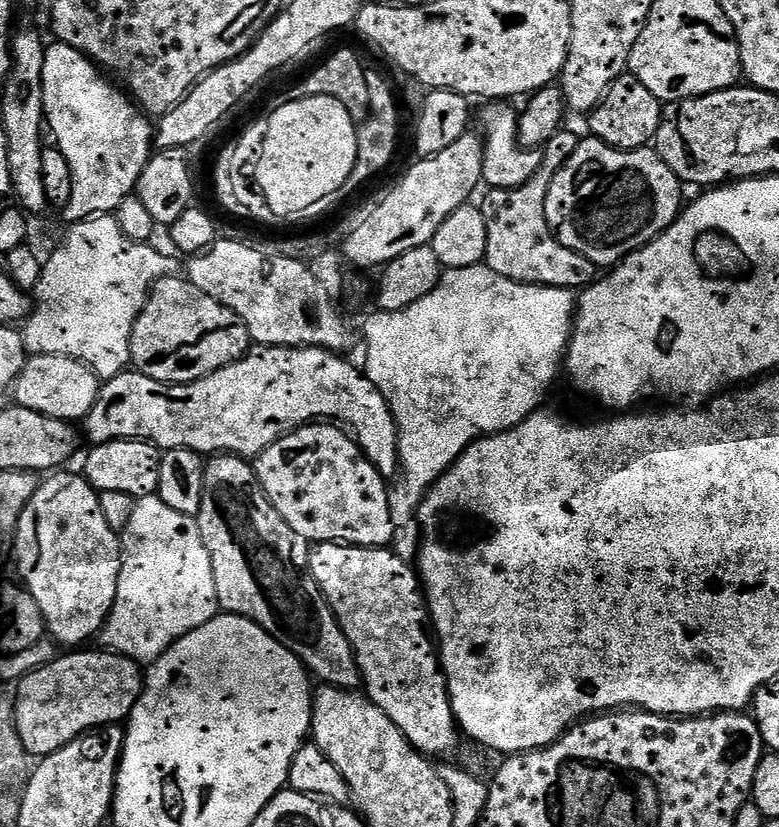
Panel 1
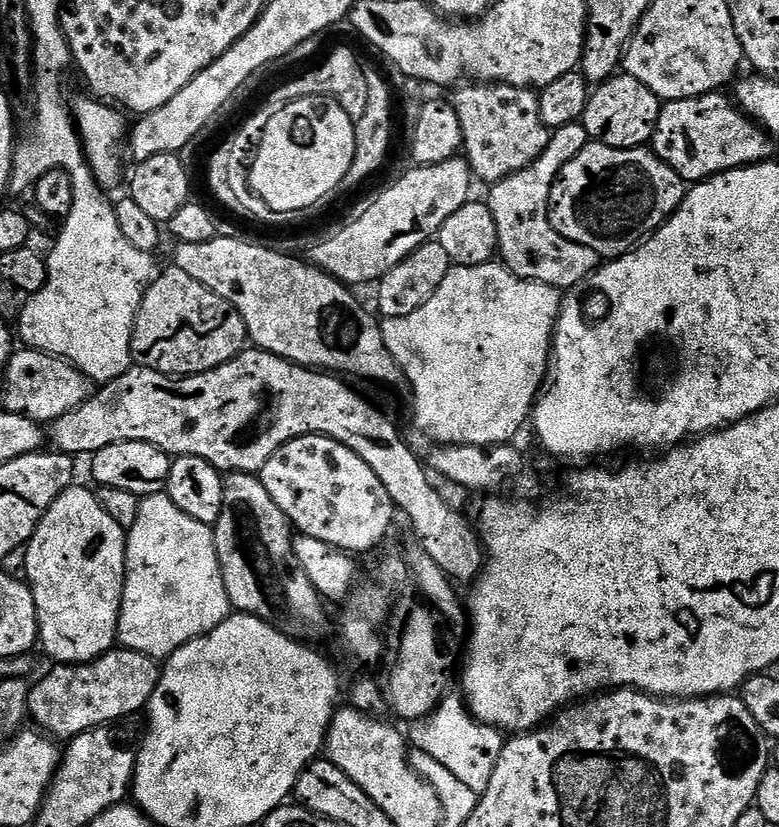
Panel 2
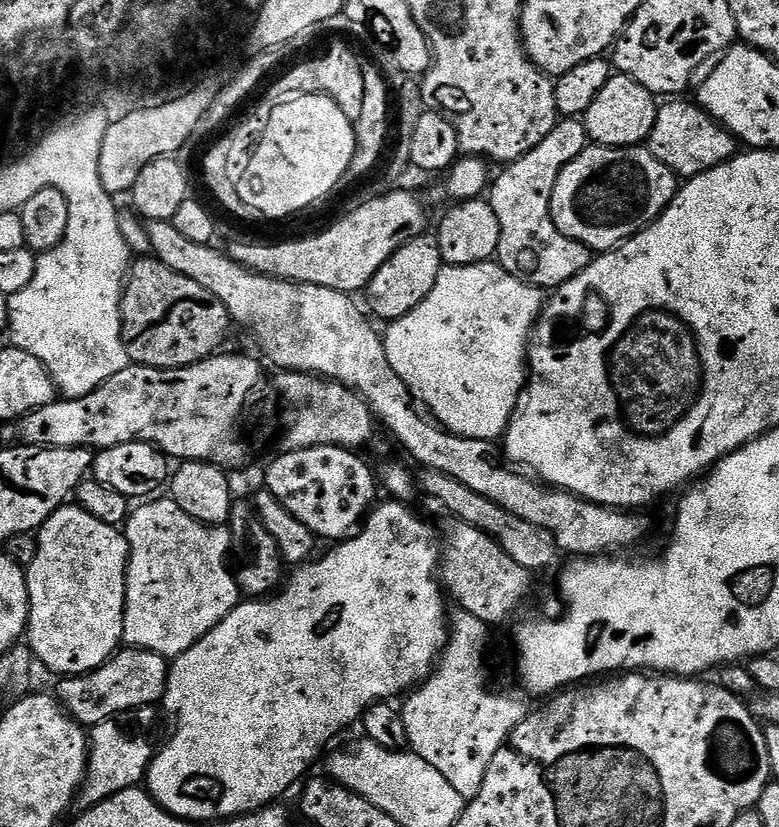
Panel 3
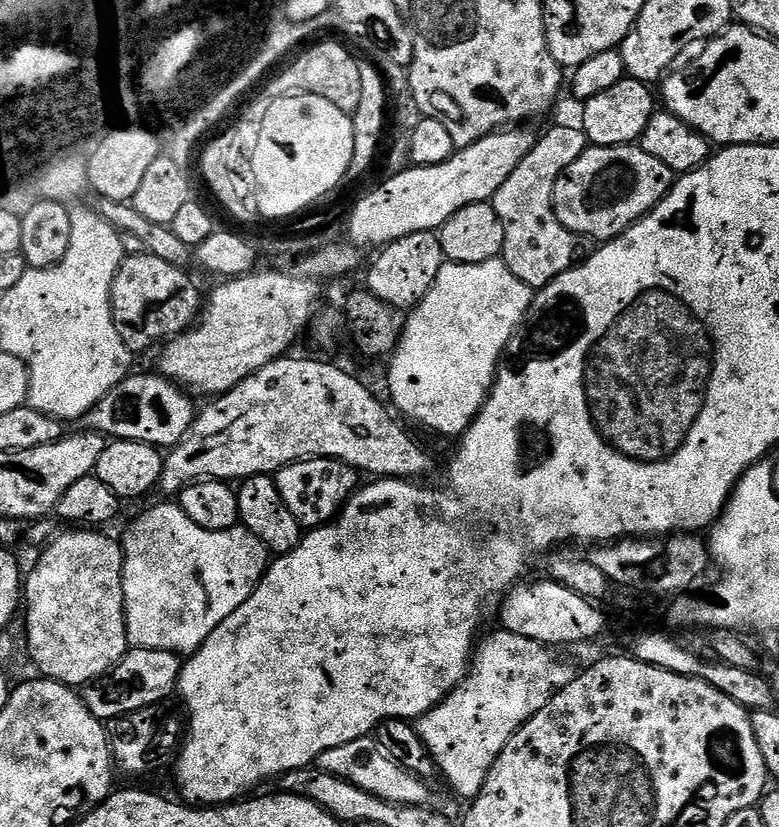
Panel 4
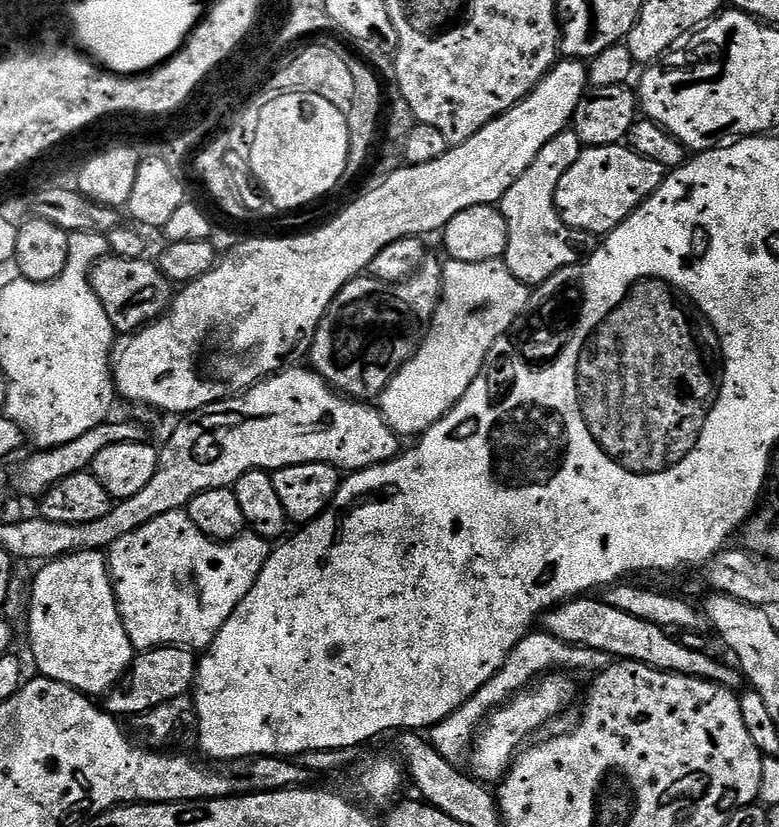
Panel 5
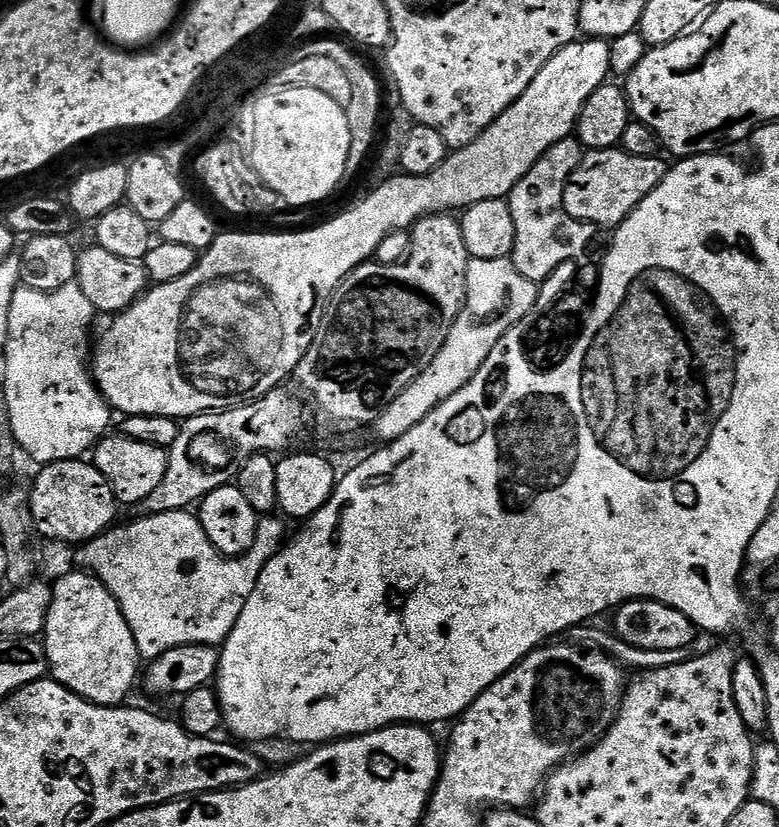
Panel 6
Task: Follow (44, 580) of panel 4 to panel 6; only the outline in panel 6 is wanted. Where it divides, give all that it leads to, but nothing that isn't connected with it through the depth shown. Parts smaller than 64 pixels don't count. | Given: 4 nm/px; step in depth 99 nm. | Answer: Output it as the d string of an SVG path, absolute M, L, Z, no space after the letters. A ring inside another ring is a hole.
M71 571L51 585L52 601L42 633L48 671L51 679L82 699L115 708L127 701L132 683L137 683L142 657L114 594L92 573Z

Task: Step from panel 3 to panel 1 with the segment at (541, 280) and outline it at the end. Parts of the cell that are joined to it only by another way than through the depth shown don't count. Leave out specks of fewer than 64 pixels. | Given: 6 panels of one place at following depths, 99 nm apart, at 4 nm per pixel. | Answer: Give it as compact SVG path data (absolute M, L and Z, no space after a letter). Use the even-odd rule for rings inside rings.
M562 130L554 137L544 152L544 162L538 174L526 182L526 186L518 186L510 190L495 189L491 193L487 204L488 218L488 254L486 257L487 267L492 268L502 278L513 280L519 284L540 284L544 288L571 288L583 290L593 283L598 276L597 265L592 264L582 254L570 250L556 236L555 231L548 224L546 216L546 196L560 167L565 164L574 154L574 150L580 145L581 137L575 136L569 130Z

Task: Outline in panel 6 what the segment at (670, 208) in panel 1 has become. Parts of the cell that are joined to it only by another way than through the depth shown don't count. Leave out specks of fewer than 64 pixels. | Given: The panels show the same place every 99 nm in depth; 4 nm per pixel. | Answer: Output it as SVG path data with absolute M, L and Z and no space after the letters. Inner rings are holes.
M619 147L589 151L580 160L574 174L568 176L564 191L566 214L597 229L619 228L620 223L657 188L668 172L669 165L660 159L659 155L634 158L634 154L626 154Z

